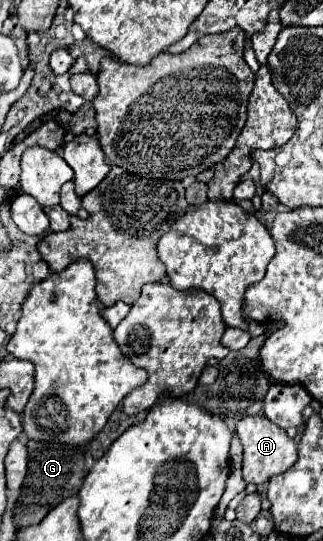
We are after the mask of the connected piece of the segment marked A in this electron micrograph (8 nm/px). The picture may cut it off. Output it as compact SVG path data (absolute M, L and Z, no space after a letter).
M248 415L248 417L244 417L242 421L236 423L236 433L238 433L240 443L244 447L242 473L244 473L246 483L260 485L260 483L268 481L270 477L288 471L298 459L296 443L288 437L288 433L282 427L274 425L264 415Z

